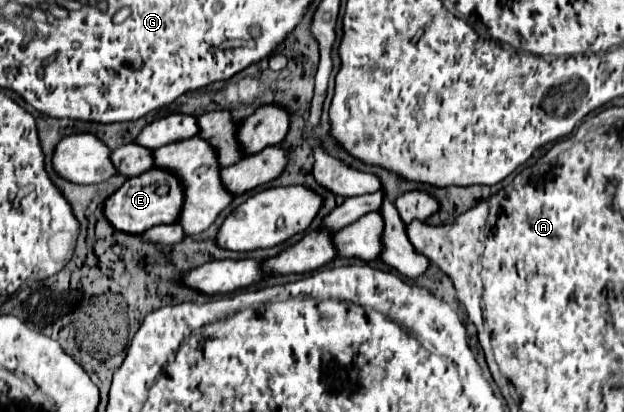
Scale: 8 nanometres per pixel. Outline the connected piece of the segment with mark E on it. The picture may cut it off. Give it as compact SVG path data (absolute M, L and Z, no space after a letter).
M149 169L137 177L127 179L121 189L117 189L111 197L105 199L105 217L109 223L123 233L137 233L141 235L153 225L173 223L179 217L183 205L183 185L181 181L163 169Z

